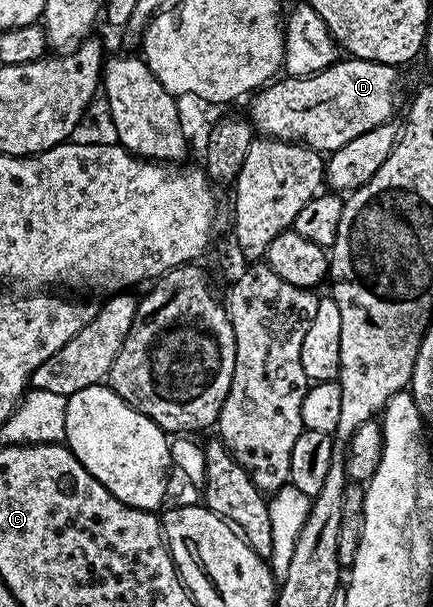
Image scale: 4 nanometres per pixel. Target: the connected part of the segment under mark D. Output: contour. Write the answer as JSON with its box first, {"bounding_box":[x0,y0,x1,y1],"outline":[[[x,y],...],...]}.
{"bounding_box":[247,58,397,154],"outline":[[[338,58],[331,67],[313,76],[277,78],[266,84],[248,101],[247,116],[262,137],[292,140],[328,154],[351,142],[351,138],[359,138],[367,130],[375,130],[375,126],[394,119],[397,72],[392,64]]]}

